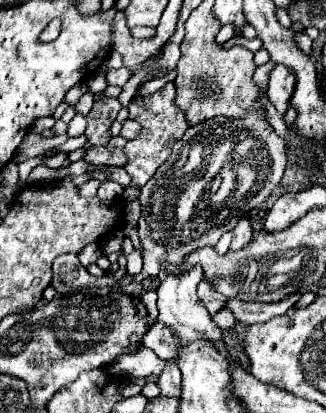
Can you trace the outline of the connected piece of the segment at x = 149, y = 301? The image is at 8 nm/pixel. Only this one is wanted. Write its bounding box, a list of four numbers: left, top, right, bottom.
[140,290,158,324]

